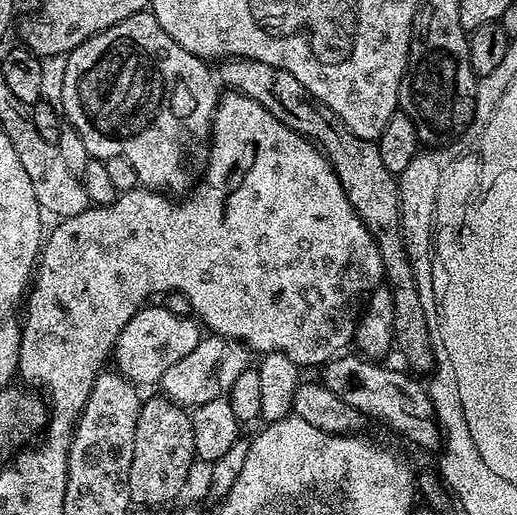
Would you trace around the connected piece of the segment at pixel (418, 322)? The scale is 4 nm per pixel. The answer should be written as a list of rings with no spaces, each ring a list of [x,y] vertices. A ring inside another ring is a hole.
[[[229,58],[219,68],[218,80],[221,85],[228,84],[224,86],[231,91],[241,92],[246,98],[254,98],[254,102],[270,110],[270,114],[274,114],[278,122],[313,141],[332,163],[338,182],[342,182],[346,198],[354,206],[360,221],[370,230],[378,246],[384,267],[383,283],[392,289],[392,338],[395,351],[400,351],[401,358],[409,364],[407,367],[413,373],[428,372],[432,367],[435,369],[438,359],[427,330],[425,306],[422,306],[422,298],[418,298],[418,282],[414,282],[414,270],[410,266],[400,229],[400,186],[397,177],[386,170],[386,166],[382,166],[382,154],[376,143],[355,136],[327,106],[312,98],[302,82],[294,78],[294,74],[278,70],[278,66],[266,66],[266,62],[257,60]]]

